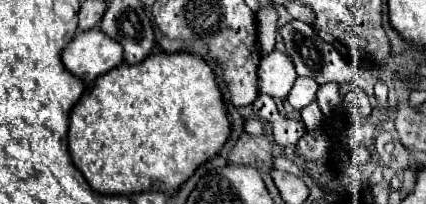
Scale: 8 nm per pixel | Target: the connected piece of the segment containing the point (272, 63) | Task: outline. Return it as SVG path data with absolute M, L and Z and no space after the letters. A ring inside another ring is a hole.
M271 52L261 58L259 66L259 90L271 98L287 100L287 94L297 74L293 62L283 52Z

